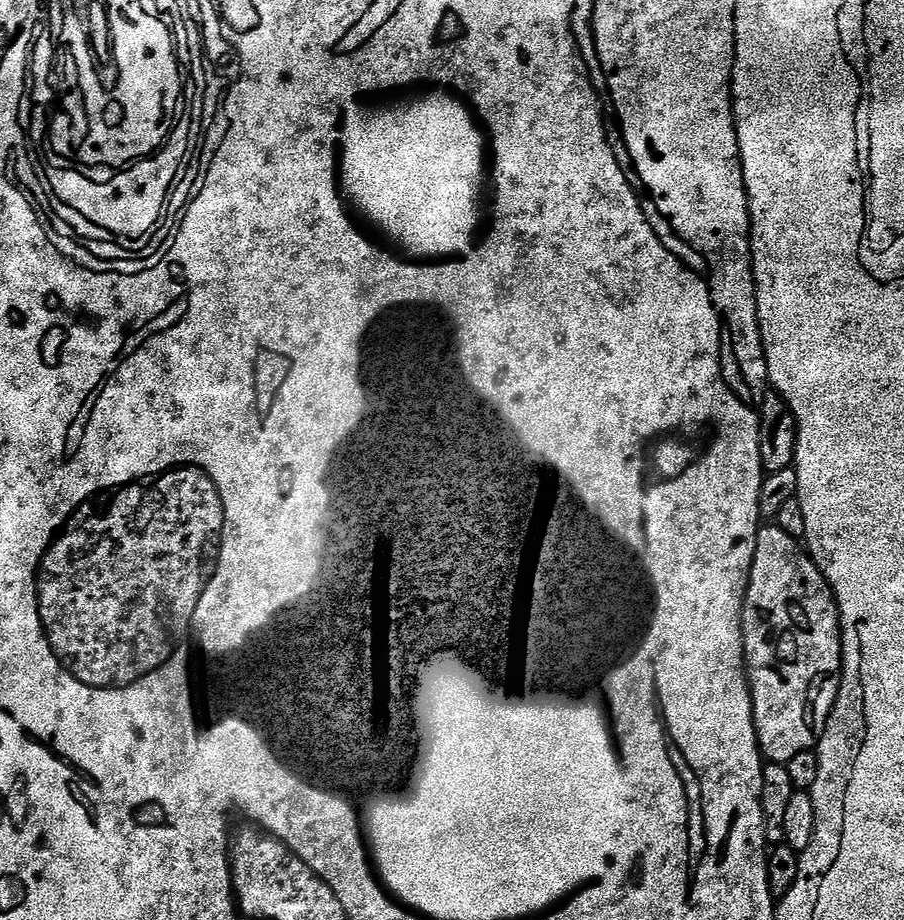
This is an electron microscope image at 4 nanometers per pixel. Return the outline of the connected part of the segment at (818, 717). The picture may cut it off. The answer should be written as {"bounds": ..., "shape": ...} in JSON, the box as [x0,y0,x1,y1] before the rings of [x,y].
{"bounds":[740,526,842,764],"shape":[[[775,526],[761,527],[756,536],[756,549],[752,559],[752,568],[748,572],[748,588],[744,591],[744,609],[740,619],[742,638],[744,639],[744,667],[748,674],[748,689],[752,691],[752,717],[756,723],[756,741],[760,743],[760,750],[765,761],[773,764],[786,764],[794,754],[811,752],[820,743],[820,735],[836,704],[836,695],[840,693],[842,673],[842,643],[840,638],[840,612],[836,608],[836,599],[832,597],[832,587],[818,570],[818,566],[802,547],[797,537],[786,534],[786,530]]]}

